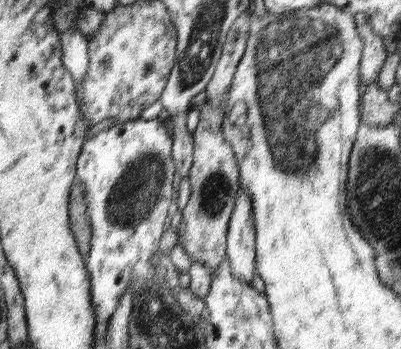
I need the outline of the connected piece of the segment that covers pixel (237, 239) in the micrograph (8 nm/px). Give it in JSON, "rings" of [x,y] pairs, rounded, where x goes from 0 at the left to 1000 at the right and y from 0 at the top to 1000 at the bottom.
{"rings":[[[594,542],[566,659],[566,734],[579,785],[626,814],[636,771],[636,636],[623,559]]]}

